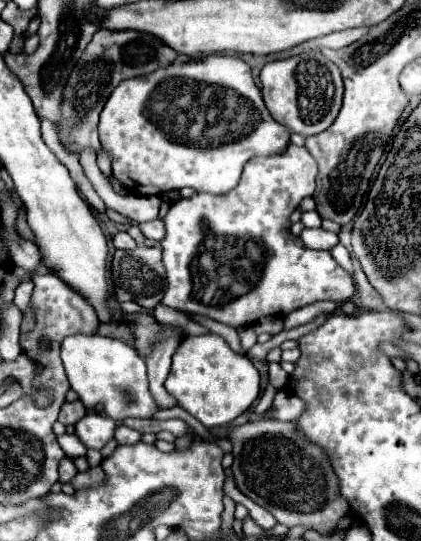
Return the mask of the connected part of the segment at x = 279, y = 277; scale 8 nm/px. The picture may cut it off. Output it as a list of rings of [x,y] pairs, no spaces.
[[[288,145],[286,153],[274,157],[254,157],[246,163],[240,183],[226,195],[214,197],[208,193],[196,193],[190,199],[172,203],[164,219],[166,237],[160,242],[162,263],[166,269],[168,289],[164,303],[168,307],[206,315],[214,321],[230,327],[252,325],[258,317],[286,317],[288,313],[330,299],[342,303],[352,297],[354,281],[328,251],[314,251],[302,245],[290,233],[290,215],[304,197],[310,197],[316,187],[316,161],[306,147]]]

